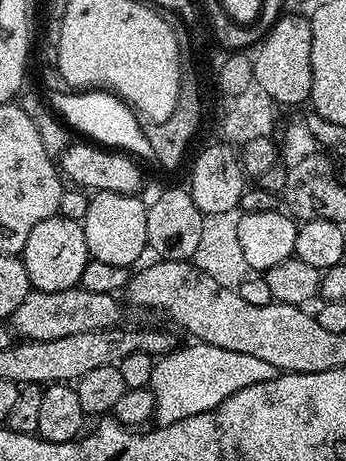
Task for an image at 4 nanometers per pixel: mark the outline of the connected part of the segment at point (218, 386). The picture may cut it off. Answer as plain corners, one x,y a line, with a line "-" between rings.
201,343
189,344
155,360
148,387
156,399
154,421
158,425
180,423
180,419
192,419
192,415
213,411
224,399
236,395
236,391
244,391
244,387
252,387
252,383
268,383
268,379
276,379
280,372
272,363
256,359
256,355
224,351
224,347

